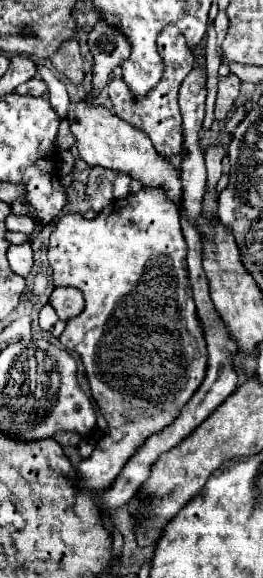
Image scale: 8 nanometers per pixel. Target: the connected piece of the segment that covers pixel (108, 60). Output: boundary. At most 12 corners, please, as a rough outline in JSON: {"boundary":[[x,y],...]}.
{"boundary":[[98,20],[88,46],[94,58],[92,104],[110,72],[128,58],[130,44]]}

